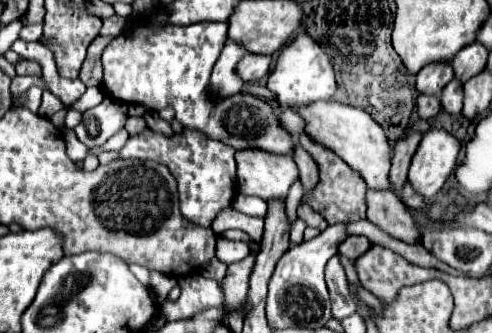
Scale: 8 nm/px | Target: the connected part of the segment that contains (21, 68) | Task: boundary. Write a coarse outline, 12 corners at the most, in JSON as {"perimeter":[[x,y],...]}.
{"perimeter":[[20,59],[18,75],[40,75],[38,61]]}

